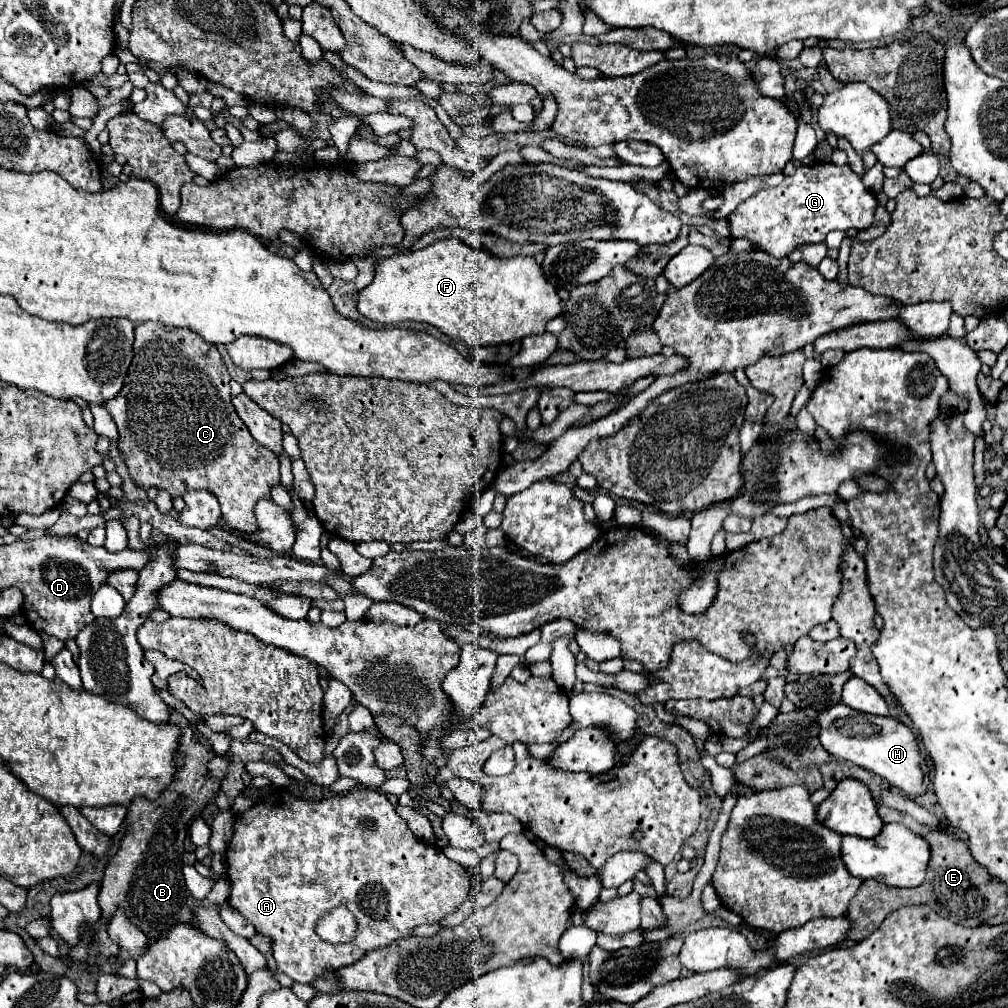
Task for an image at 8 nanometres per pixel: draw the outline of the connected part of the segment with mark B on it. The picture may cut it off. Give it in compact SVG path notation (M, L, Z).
M178 712L170 714L170 722L182 732L174 758L174 780L156 800L144 800L144 796L138 796L130 804L126 816L126 836L122 838L118 854L110 860L104 872L98 894L98 904L106 920L110 920L118 906L124 906L126 914L138 924L138 928L142 928L144 934L150 934L150 940L166 934L176 922L176 916L178 922L192 922L192 908L188 904L188 890L182 876L186 822L190 822L194 814L198 814L216 796L222 784L222 780L210 780L206 776L206 762L214 756L214 752L196 726Z

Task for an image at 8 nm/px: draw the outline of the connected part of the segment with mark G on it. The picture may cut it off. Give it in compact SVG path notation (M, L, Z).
M816 162L812 166L798 166L794 174L786 176L782 184L774 188L764 188L758 194L750 196L744 200L730 216L728 216L728 226L730 226L730 236L732 238L748 238L754 242L758 248L768 252L770 256L784 258L792 250L804 244L818 244L826 240L826 234L832 230L866 230L874 224L874 212L878 208L878 200L874 192L870 192L858 174L850 170L850 166L836 166L836 164L826 164L826 162Z

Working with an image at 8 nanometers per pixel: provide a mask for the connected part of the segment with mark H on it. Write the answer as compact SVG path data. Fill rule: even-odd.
M836 704L832 708L820 710L816 722L820 724L820 744L824 750L840 760L854 762L880 778L888 780L890 786L916 796L922 790L926 790L926 778L922 770L924 758L920 756L916 736L908 726L904 726L900 720L892 716L874 716L874 714L862 714L858 710L848 708L846 704Z

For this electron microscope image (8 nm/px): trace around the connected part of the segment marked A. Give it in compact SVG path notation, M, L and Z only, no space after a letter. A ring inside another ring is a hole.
M356 788L348 794L318 802L302 800L288 790L280 790L280 798L272 796L236 816L226 862L230 880L228 904L252 922L256 932L272 938L278 970L288 974L294 982L304 984L320 976L326 968L350 966L370 950L410 936L416 926L436 924L446 914L454 912L470 892L470 874L466 868L448 860L442 850L418 840L406 820L394 812L388 798L368 788ZM364 820L372 820L372 828L364 830ZM340 902L344 902L358 920L356 938L348 944L328 944L318 938L314 926L326 910Z

